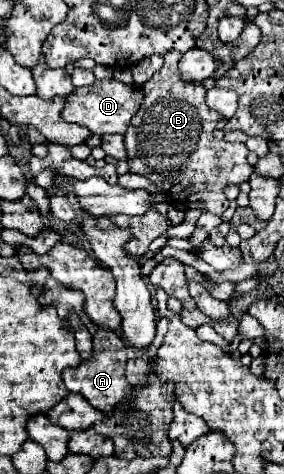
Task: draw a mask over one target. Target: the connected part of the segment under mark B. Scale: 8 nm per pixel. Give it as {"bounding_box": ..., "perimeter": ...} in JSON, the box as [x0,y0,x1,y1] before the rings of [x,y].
{"bounding_box":[124,52,254,214],"perimeter":[[[180,52],[164,54],[164,66],[142,86],[134,84],[134,90],[144,92],[144,98],[124,134],[128,152],[126,162],[130,164],[132,174],[142,174],[150,182],[174,182],[168,196],[176,204],[182,204],[184,208],[202,206],[202,212],[222,214],[230,204],[224,196],[224,188],[248,182],[254,168],[246,160],[248,148],[244,142],[230,144],[214,140],[212,132],[222,116],[204,104],[206,90],[202,84],[188,84],[180,78],[180,56]]]}

